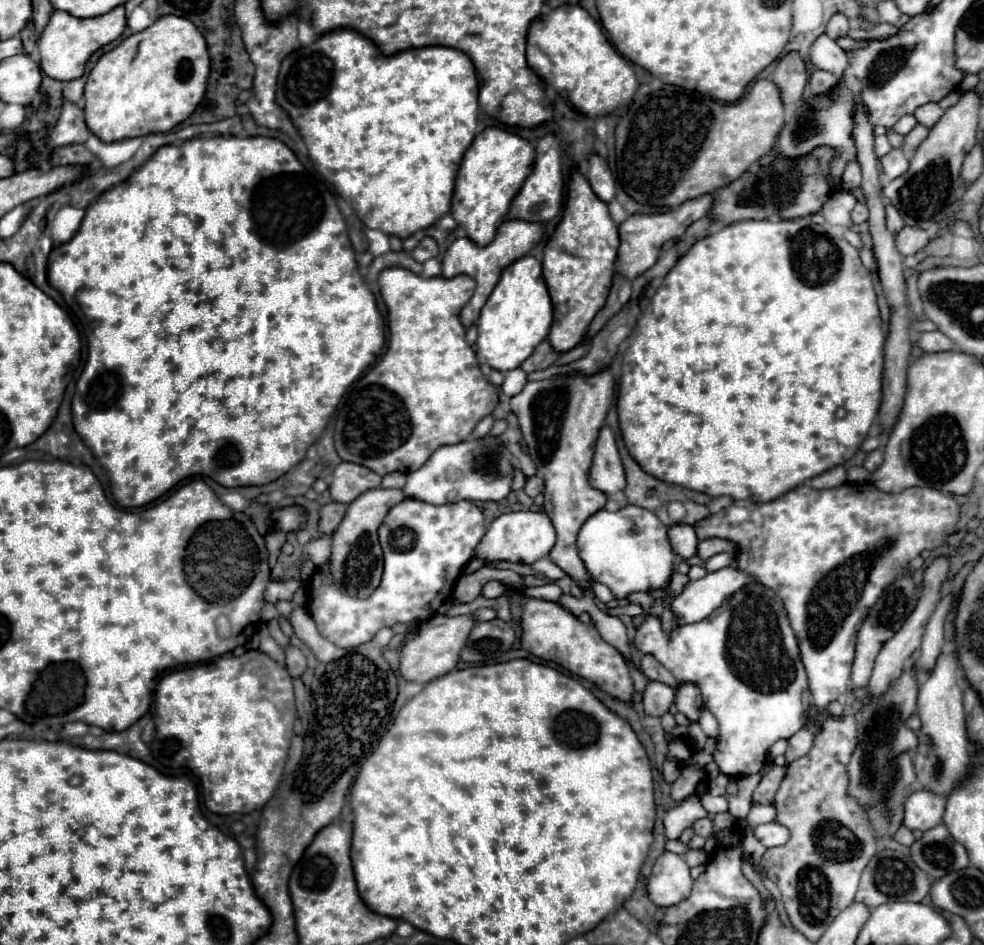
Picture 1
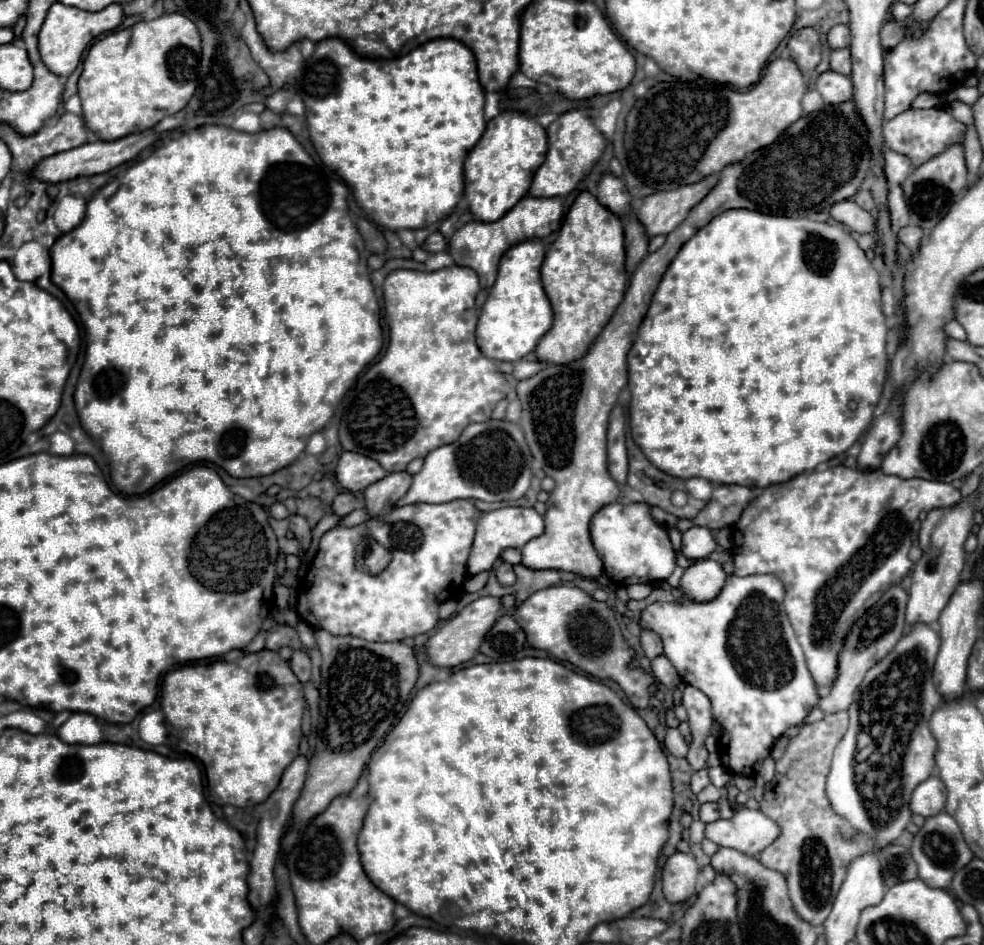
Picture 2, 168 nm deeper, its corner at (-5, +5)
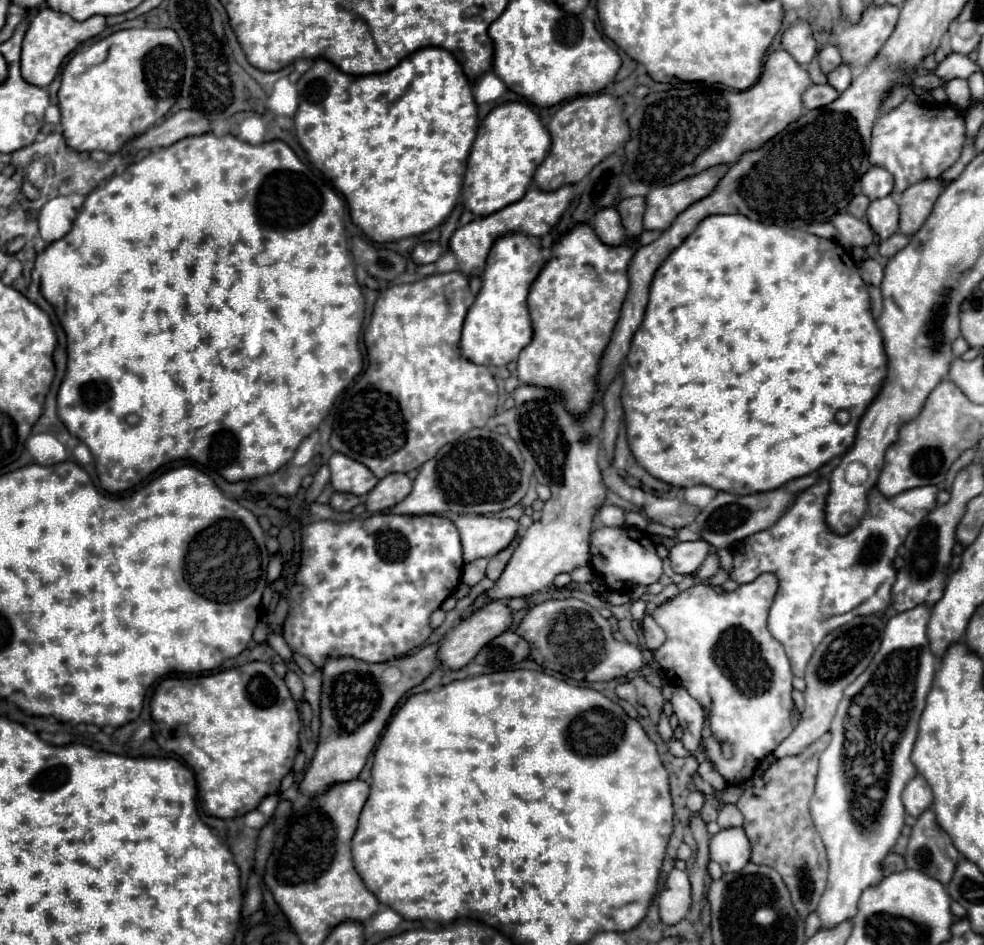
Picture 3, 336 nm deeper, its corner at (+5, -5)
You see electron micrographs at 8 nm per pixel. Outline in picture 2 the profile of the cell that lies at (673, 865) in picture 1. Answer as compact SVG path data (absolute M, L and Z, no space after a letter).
M676 852L662 868L662 892L668 902L684 902L696 892L698 864L692 854Z

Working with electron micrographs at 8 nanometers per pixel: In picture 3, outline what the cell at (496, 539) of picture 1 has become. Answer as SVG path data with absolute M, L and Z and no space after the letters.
M476 514L458 516L454 520L454 526L458 528L462 538L464 562L498 554L512 542L514 534L520 530L520 524L516 520Z

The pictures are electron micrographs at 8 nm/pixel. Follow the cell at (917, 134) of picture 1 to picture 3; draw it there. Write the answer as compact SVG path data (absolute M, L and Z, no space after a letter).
M904 100L900 106L882 114L872 130L870 164L884 166L894 176L894 192L902 194L908 186L938 178L962 154L966 142L966 128L962 114L954 114L948 104L924 104L918 100Z

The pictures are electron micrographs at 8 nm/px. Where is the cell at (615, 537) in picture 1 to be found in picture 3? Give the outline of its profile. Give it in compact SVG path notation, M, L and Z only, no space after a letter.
M600 526L590 538L590 566L604 580L610 590L630 594L636 584L654 584L662 574L662 560L648 536L634 528L606 528Z

